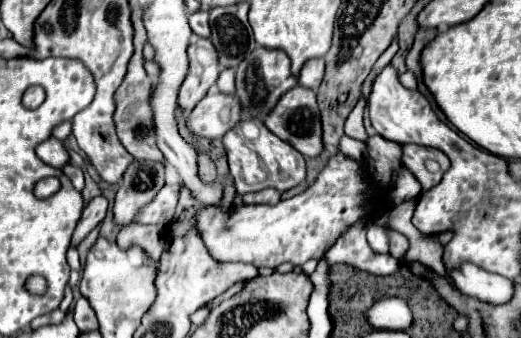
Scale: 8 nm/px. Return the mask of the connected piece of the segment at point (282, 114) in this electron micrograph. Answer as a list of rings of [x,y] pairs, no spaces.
[[[292,87],[288,93],[282,95],[282,101],[278,103],[278,109],[266,117],[266,127],[278,135],[282,141],[290,143],[294,149],[298,149],[306,159],[318,157],[324,151],[324,141],[322,141],[322,121],[320,121],[320,107],[316,93],[306,87]]]

